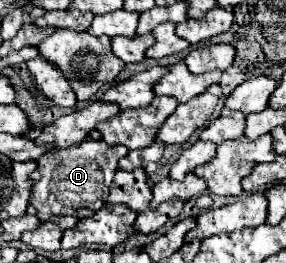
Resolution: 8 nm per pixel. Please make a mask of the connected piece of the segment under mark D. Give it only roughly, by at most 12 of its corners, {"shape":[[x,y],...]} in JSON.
{"shape":[[85,139],[39,157],[27,215],[91,217],[125,145]]}

